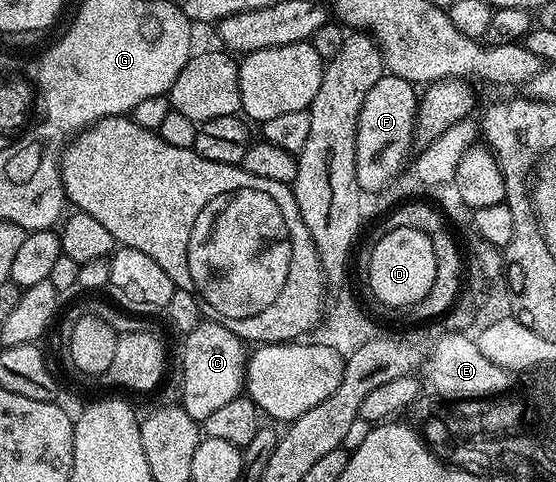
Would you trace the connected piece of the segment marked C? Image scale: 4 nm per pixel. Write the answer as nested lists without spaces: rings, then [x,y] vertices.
[[[205,320],[195,330],[184,333],[183,343],[183,398],[180,407],[198,422],[219,410],[231,398],[242,395],[245,388],[245,366],[247,348],[240,338],[227,326],[216,324],[214,320]]]

